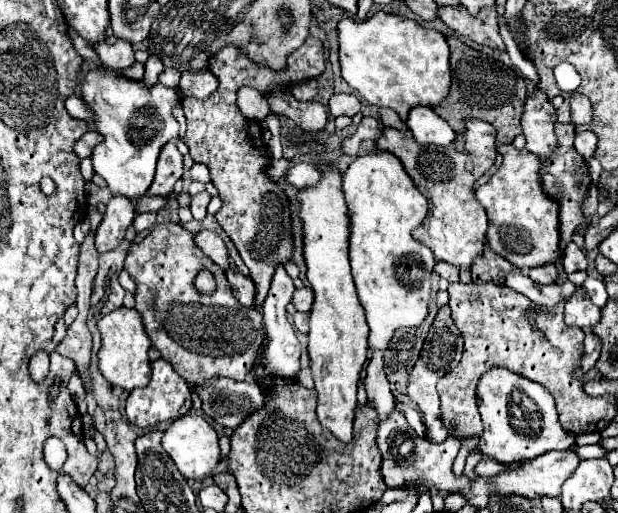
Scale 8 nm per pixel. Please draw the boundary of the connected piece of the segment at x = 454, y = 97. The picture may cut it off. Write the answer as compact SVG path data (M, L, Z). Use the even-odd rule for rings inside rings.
M448 34L446 38L450 44L452 90L450 96L434 108L434 112L456 130L456 138L464 138L466 118L480 118L496 128L498 144L510 144L518 134L522 134L520 116L526 102L524 78L512 66L502 62L508 60L508 54L486 46L470 46L452 34Z

